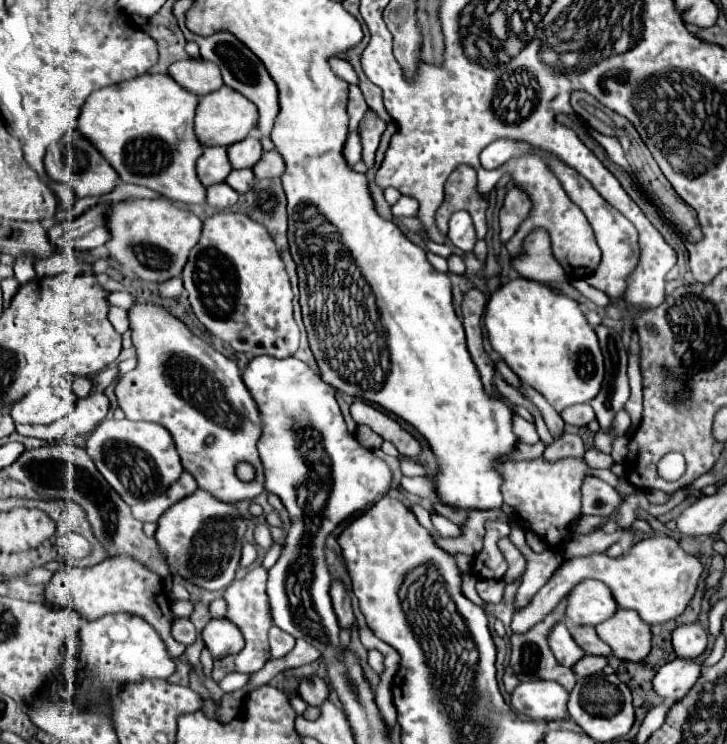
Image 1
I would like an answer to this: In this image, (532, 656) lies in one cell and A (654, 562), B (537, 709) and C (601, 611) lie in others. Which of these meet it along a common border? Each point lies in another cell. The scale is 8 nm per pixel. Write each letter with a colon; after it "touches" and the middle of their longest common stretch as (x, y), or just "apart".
A: touches (541, 620)
B: touches (547, 680)
C: touches (564, 609)

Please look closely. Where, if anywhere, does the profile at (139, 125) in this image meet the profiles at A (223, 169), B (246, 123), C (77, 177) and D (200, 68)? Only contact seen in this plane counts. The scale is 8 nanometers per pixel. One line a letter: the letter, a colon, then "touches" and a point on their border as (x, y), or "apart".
A: touches (196, 170)
B: touches (193, 125)
C: touches (99, 153)
D: touches (183, 88)

